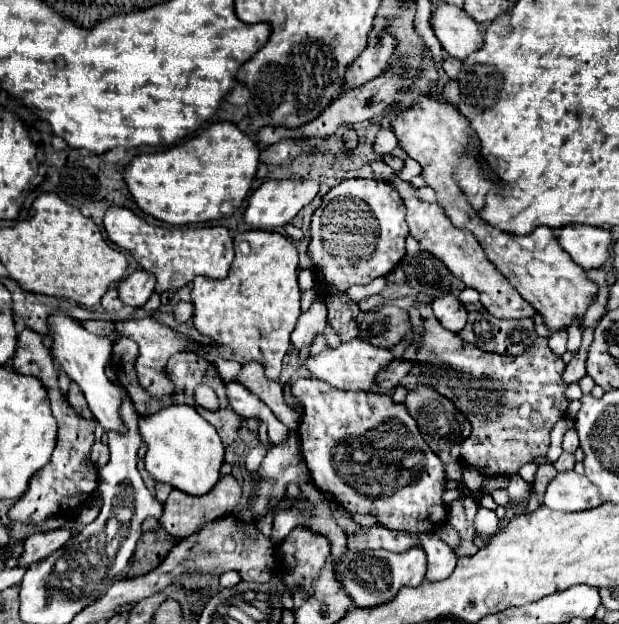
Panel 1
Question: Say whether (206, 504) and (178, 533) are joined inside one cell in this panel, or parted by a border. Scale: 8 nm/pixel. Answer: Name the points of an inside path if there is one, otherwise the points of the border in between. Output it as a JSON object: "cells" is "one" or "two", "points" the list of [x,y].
{"cells":"one","points":[[195,520]]}

